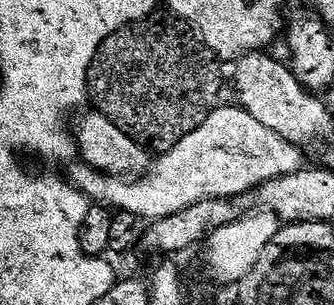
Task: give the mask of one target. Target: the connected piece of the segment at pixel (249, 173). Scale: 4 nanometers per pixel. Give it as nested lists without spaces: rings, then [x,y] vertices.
[[[223,104],[207,117],[201,128],[189,132],[181,144],[160,153],[146,172],[130,178],[102,174],[91,166],[78,164],[70,167],[69,181],[92,203],[115,212],[131,212],[142,220],[154,220],[185,212],[185,208],[205,200],[250,195],[269,180],[304,169],[302,152],[298,145],[253,120],[242,106]]]

